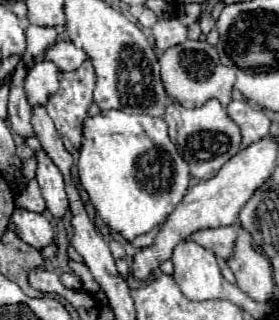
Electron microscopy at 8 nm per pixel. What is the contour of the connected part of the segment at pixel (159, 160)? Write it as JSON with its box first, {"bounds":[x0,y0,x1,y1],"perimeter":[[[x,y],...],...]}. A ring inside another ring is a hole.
{"bounds":[77,110,191,242],"perimeter":[[[105,110],[85,120],[83,146],[77,168],[79,182],[89,194],[89,200],[95,206],[97,214],[111,230],[119,232],[127,242],[133,242],[133,238],[147,234],[157,224],[161,224],[183,200],[191,180],[187,162],[181,158],[179,150],[167,136],[165,120],[147,114],[125,114],[121,110]]]}

